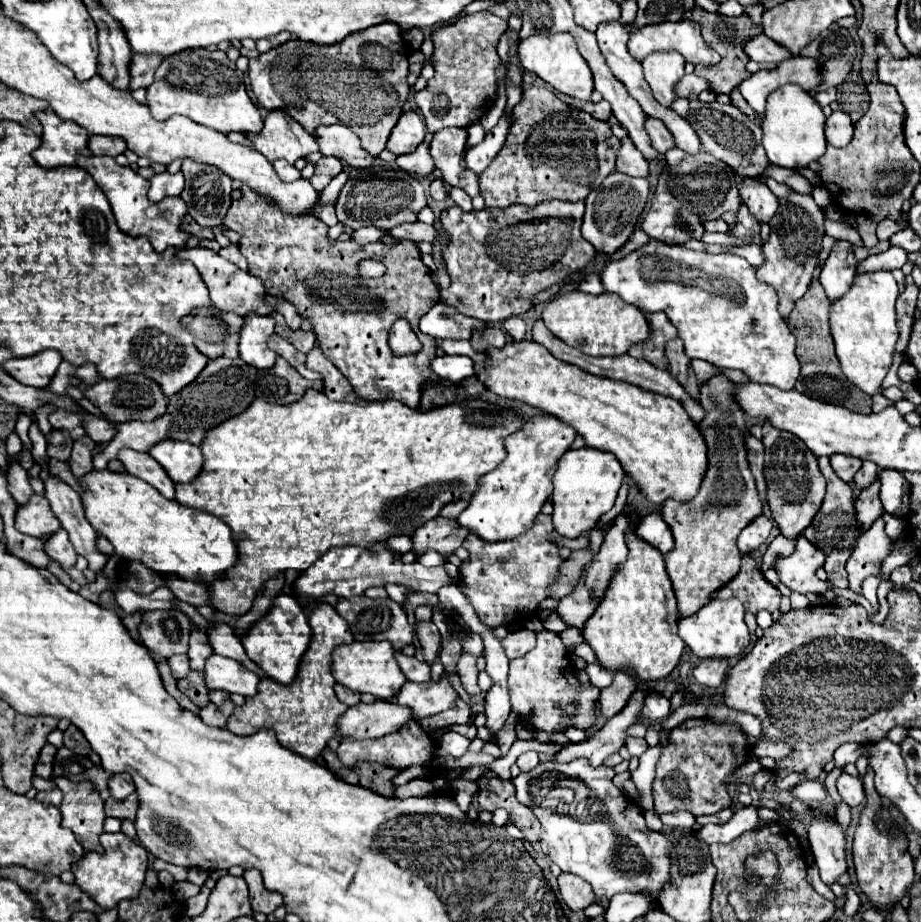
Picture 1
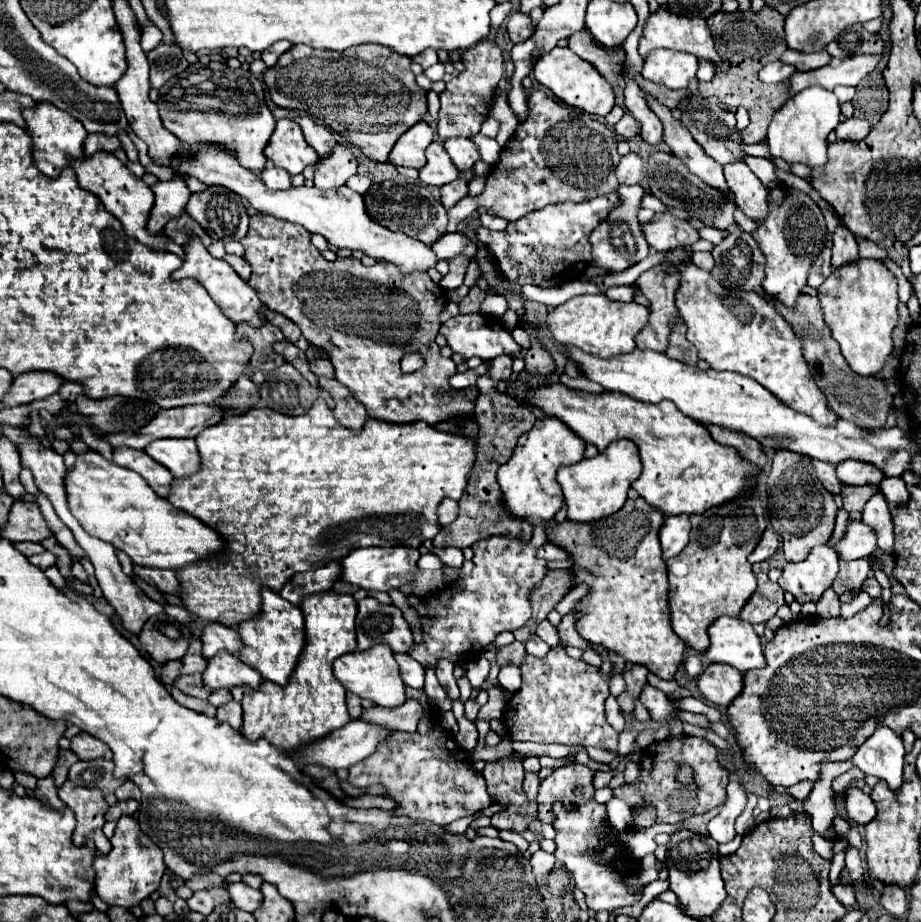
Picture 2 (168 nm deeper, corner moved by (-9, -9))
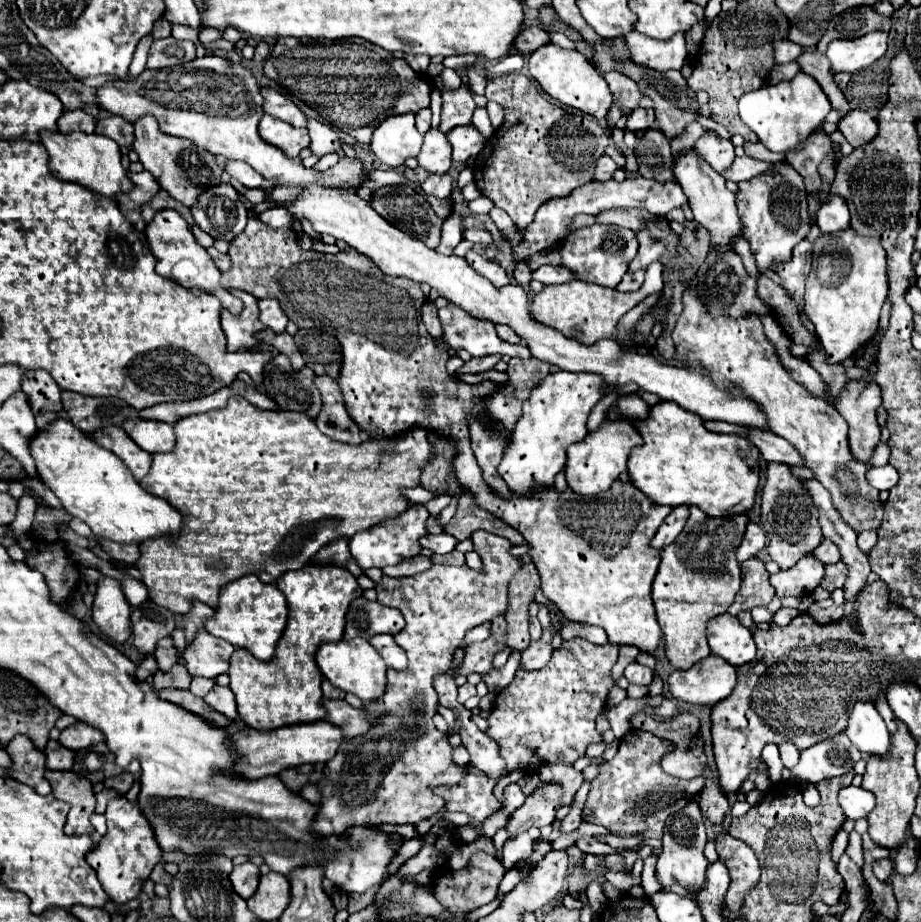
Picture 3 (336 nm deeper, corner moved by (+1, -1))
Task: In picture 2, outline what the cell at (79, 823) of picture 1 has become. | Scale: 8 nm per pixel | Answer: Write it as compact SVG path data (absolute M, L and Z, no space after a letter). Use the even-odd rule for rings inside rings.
M66 780L58 788L60 800L74 810L78 826L74 830L74 844L84 846L86 842L94 842L98 852L108 854L110 852L110 840L104 836L102 826L104 826L104 814L100 810L108 810L108 804L98 788L86 788L86 786L76 786L72 780Z

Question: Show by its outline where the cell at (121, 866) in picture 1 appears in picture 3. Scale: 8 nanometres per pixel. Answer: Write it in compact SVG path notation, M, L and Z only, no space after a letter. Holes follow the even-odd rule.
M124 796L114 798L108 802L104 816L108 820L108 832L86 854L86 862L96 870L98 880L104 886L104 892L110 896L110 900L120 904L134 900L140 894L142 882L162 860L162 850L158 850L158 842L154 842L154 832L150 830L146 818L142 818L138 804L128 802Z

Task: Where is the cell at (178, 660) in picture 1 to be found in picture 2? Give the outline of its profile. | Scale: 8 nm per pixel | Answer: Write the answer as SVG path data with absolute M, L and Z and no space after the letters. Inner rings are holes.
M178 660L176 662L166 662L162 666L162 672L160 672L160 682L164 686L172 686L178 676L180 676L180 662Z

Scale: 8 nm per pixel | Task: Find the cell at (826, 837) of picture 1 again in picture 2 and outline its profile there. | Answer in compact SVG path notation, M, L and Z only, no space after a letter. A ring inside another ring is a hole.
M852 760L824 764L822 770L820 770L818 782L814 784L814 790L810 792L808 800L804 802L804 810L812 818L814 830L818 834L822 834L822 836L826 836L826 832L834 830L832 820L838 814L838 810L836 810L836 794L832 790L832 782L840 774L848 772L850 768L854 768L854 762Z

